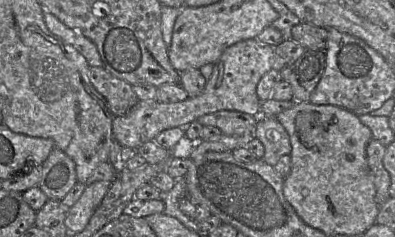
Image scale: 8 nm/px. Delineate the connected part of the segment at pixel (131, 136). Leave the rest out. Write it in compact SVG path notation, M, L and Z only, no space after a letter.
M258 39L241 41L228 47L213 64L213 73L207 79L200 96L174 103L162 103L158 100L138 101L125 115L113 118L114 140L122 147L136 150L141 145L153 141L162 131L175 127L185 128L206 114L228 110L261 116L261 100L256 89L260 79L273 68L274 49L275 47Z

